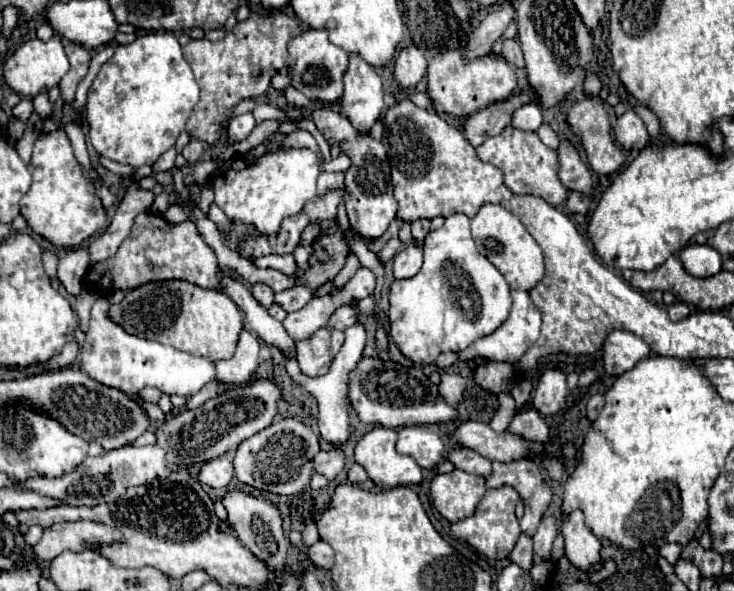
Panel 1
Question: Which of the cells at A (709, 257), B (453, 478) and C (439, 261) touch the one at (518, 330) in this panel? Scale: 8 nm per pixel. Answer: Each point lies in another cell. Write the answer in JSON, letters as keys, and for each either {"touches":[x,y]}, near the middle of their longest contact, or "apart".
{"A":"apart","B":"apart","C":{"touches":[494,329]}}

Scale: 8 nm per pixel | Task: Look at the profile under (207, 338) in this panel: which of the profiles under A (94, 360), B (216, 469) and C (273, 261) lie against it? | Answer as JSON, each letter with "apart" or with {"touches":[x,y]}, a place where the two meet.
{"A":{"touches":[155,340]},"B":"apart","C":"apart"}

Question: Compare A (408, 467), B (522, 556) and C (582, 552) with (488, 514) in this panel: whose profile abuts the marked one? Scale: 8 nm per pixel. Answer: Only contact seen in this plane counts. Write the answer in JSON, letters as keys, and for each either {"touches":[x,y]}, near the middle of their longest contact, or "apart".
{"A":"apart","B":{"touches":[514,547]},"C":"apart"}

